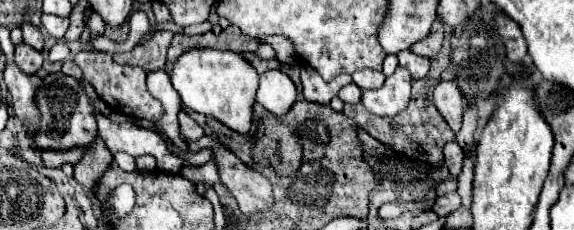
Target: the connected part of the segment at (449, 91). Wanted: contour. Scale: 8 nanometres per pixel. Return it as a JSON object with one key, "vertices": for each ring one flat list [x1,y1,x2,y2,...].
{"vertices":[[438,82,438,86,434,88,434,106,442,114,442,118,448,122,448,126,454,132,460,132,464,98,456,82]]}

